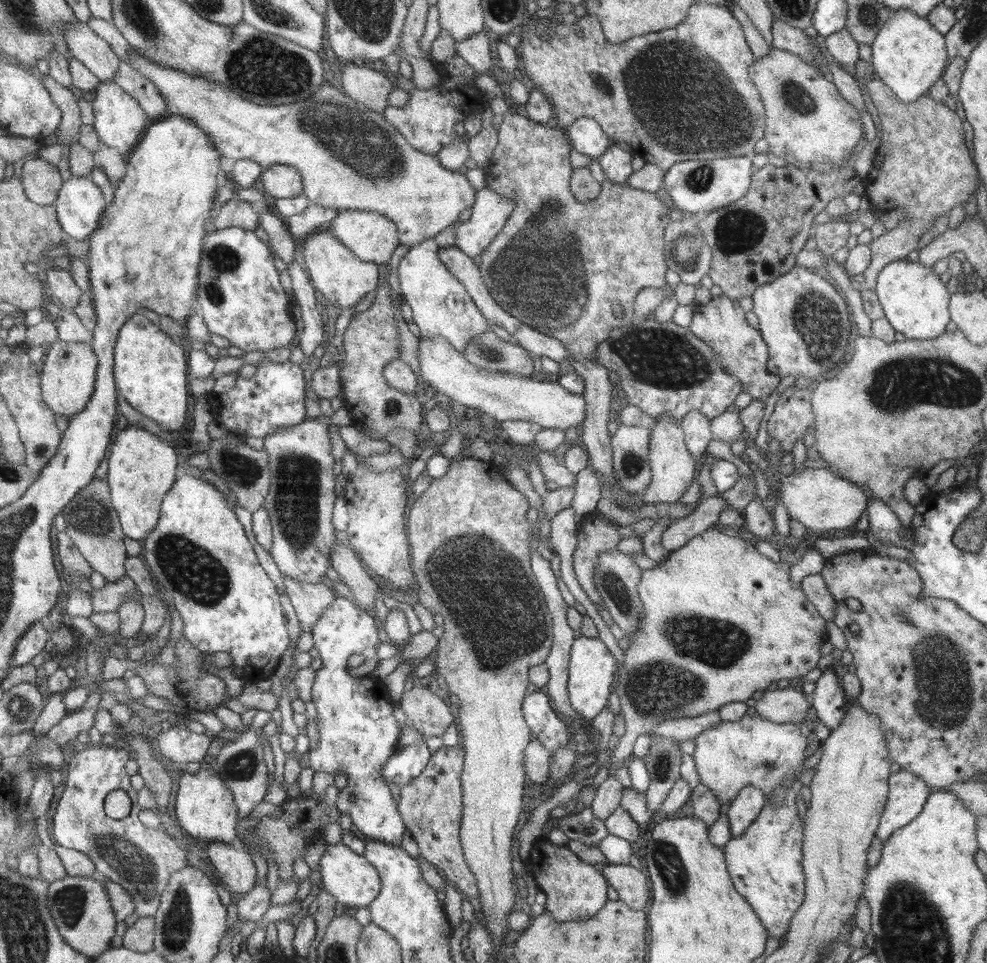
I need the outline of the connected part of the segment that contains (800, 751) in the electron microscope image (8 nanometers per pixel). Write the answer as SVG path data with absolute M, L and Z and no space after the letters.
M745 714L739 721L720 721L714 728L701 732L694 739L695 751L692 754L699 779L719 800L720 804L731 802L736 795L747 786L758 787L764 793L766 804L775 803L773 792L776 787L787 789L789 784L798 778L804 770L806 762L806 748L809 747L807 737L802 735L797 723L777 723L755 715Z

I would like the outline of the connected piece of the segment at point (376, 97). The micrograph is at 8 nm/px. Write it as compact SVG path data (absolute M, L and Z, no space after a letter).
M350 62L341 74L344 93L352 100L380 113L389 106L388 94L393 92L393 86L388 75L366 62L361 66Z

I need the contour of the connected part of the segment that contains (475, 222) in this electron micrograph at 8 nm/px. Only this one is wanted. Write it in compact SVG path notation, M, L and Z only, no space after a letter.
M489 186L477 190L470 218L456 224L455 247L468 256L481 256L505 225L514 207L513 196L503 196Z

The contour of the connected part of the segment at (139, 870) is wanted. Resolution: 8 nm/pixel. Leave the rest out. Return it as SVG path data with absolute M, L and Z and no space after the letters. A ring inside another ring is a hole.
M89 745L76 755L68 756L64 768L68 777L52 818L54 840L60 846L86 854L96 871L122 886L134 901L135 912L140 917L154 917L172 873L186 868L188 860L181 843L162 828L148 827L138 819L141 809L137 803L137 790L131 787L131 777L125 768L130 758L125 747L100 748L97 745ZM118 789L125 790L132 801L131 813L122 820L110 818L103 807L106 795Z

